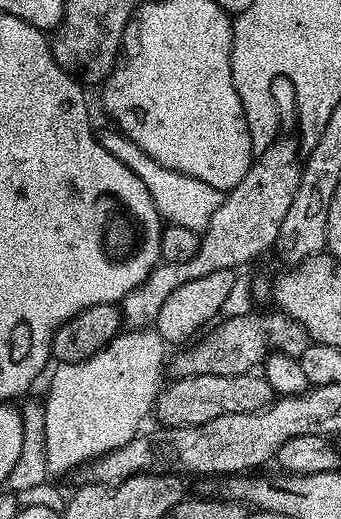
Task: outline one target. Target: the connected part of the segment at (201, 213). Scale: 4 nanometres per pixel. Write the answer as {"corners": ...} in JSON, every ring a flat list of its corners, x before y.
{"corners":[[109,127,97,134,98,142,104,151,108,151,110,157,118,160,136,179,140,179,143,189,148,191,152,203,156,203,156,211,162,216,163,222,197,231,205,230,207,223,212,219,212,211,216,211,222,202,223,192,208,183,200,183,200,179,192,179,180,171,172,171,168,167,160,167,156,159,144,155,132,139,128,139,117,128]]}

